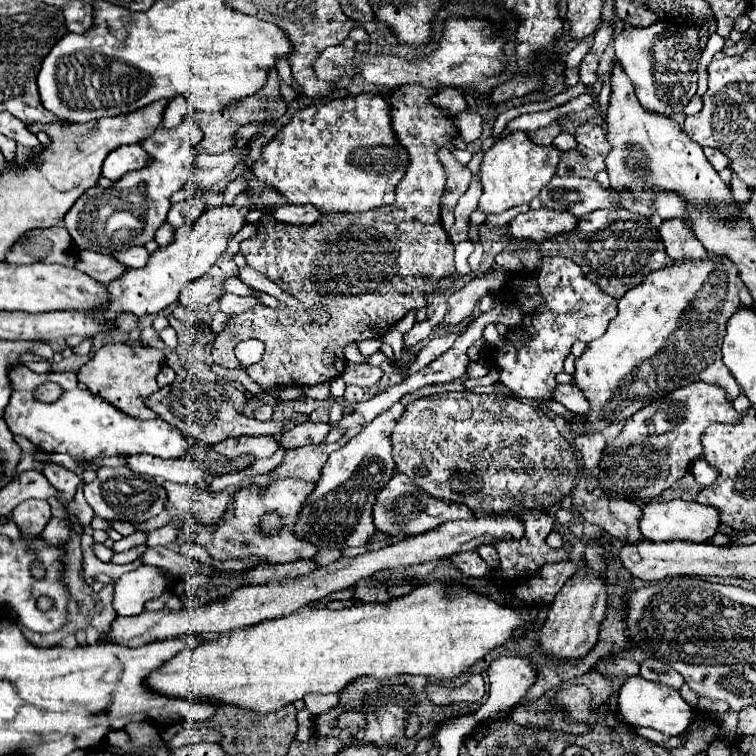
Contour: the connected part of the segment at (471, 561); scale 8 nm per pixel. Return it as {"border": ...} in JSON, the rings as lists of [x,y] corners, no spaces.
{"border":[[[469,551],[469,553],[457,553],[455,557],[451,557],[451,563],[465,575],[465,577],[483,577],[487,575],[487,565],[485,561],[477,555],[477,551]]]}

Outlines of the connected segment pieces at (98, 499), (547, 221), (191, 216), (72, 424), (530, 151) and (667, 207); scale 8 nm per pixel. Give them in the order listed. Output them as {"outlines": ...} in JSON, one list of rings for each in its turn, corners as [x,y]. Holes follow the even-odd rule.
{"outlines":[[[[101,467],[97,471],[97,477],[91,483],[83,485],[83,491],[95,515],[103,519],[121,519],[131,523],[144,522],[160,514],[163,510],[163,499],[165,499],[165,489],[159,487],[155,479],[137,475],[127,467]]],[[[541,207],[539,211],[519,213],[507,223],[507,237],[517,241],[541,243],[555,233],[565,233],[575,229],[577,219],[567,211],[551,211]]],[[[195,197],[195,199],[187,199],[187,201],[183,201],[183,203],[177,203],[177,205],[173,205],[171,209],[169,209],[169,213],[167,213],[167,223],[171,223],[175,229],[181,229],[183,225],[193,225],[197,219],[199,219],[199,215],[203,213],[203,201],[199,199],[199,197]]],[[[13,365],[9,369],[13,393],[11,401],[3,413],[3,419],[13,435],[27,437],[37,449],[47,453],[67,453],[73,459],[93,459],[93,457],[113,457],[113,455],[139,455],[149,453],[163,459],[183,457],[189,443],[179,429],[171,429],[161,419],[139,421],[123,415],[111,403],[93,395],[91,391],[81,391],[75,387],[75,373],[33,373],[25,365]],[[45,381],[55,381],[63,387],[63,397],[51,405],[33,399],[37,385]]],[[[515,131],[509,137],[497,141],[481,161],[479,181],[483,195],[479,199],[477,211],[483,213],[503,213],[507,209],[527,205],[533,197],[539,195],[541,187],[551,181],[555,175],[561,153],[555,147],[539,147],[523,131]]],[[[657,191],[655,207],[657,207],[657,213],[661,215],[661,219],[665,219],[665,221],[675,219],[675,217],[683,215],[683,211],[685,211],[685,203],[675,193],[667,193],[667,191]]]]}

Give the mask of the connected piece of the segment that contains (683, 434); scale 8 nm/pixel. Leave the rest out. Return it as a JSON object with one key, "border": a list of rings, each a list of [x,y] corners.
{"border":[[[691,383],[675,389],[659,401],[649,403],[627,419],[623,431],[605,447],[605,455],[597,465],[599,487],[609,497],[621,497],[629,501],[651,501],[661,497],[671,485],[675,485],[689,469],[691,463],[703,457],[701,435],[711,423],[739,423],[739,413],[725,399],[723,389],[707,383]]]}

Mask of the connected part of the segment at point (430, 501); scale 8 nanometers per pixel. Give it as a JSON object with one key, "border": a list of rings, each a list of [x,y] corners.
{"border":[[[395,473],[391,477],[391,481],[385,485],[385,489],[379,491],[379,497],[375,499],[375,509],[373,509],[373,521],[375,521],[375,529],[391,539],[403,539],[405,535],[421,535],[427,533],[431,529],[435,529],[437,525],[443,525],[447,521],[455,521],[455,519],[471,519],[475,513],[471,513],[471,509],[467,509],[465,505],[449,505],[441,499],[435,499],[427,493],[423,493],[415,483],[409,481],[409,477],[405,477],[403,473]]]}

